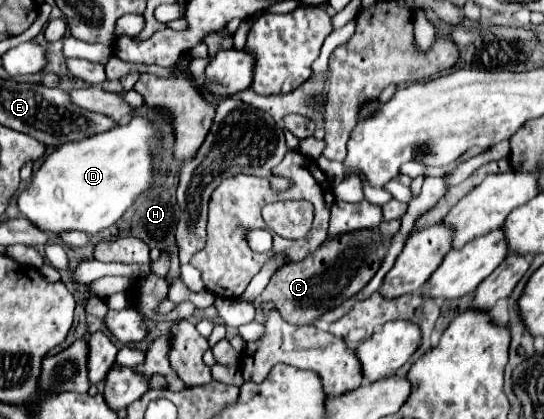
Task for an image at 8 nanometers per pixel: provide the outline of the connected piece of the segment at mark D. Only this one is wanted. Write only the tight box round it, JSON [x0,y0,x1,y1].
[18,115,154,237]

